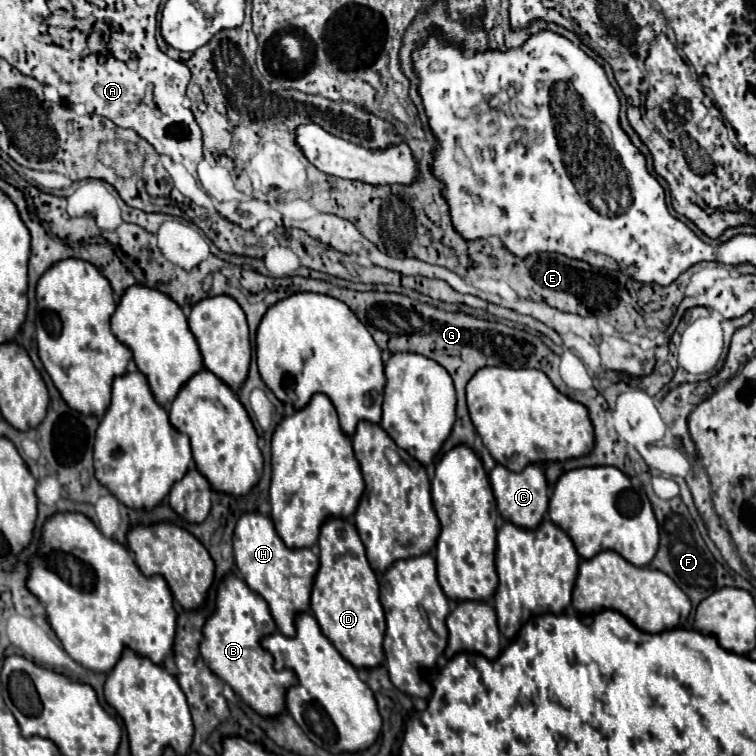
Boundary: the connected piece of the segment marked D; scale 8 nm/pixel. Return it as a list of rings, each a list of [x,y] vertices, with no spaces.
[[[330,517],[320,527],[320,569],[314,577],[310,609],[316,617],[322,633],[332,645],[358,669],[376,667],[384,661],[382,639],[384,639],[384,609],[378,599],[378,579],[372,571],[364,545],[358,537],[356,527],[344,517]]]

